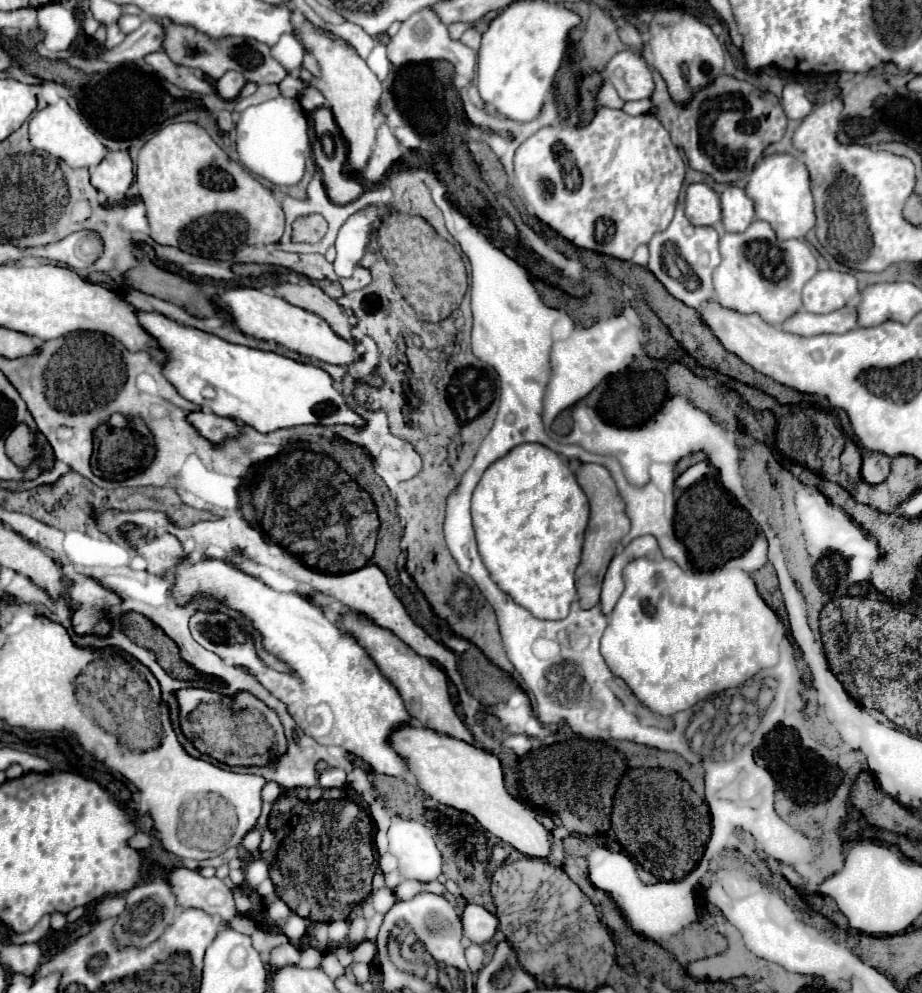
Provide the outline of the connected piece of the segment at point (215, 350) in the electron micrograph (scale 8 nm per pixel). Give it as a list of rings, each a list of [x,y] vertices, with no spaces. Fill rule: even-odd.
[[[140,310],[138,320],[162,348],[158,358],[166,360],[164,376],[184,398],[212,410],[218,416],[232,416],[262,434],[272,434],[282,428],[304,424],[348,424],[354,428],[366,426],[366,420],[348,406],[344,394],[334,386],[332,376],[318,366],[302,364],[276,352],[230,344],[202,330],[180,326],[178,322],[158,312]],[[206,386],[212,386],[216,390],[214,400],[206,400],[202,396],[202,390]]]

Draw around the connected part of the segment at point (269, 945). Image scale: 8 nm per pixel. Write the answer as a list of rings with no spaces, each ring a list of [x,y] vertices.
[[[262,931],[252,935],[252,944],[259,953],[266,955],[268,957],[270,951],[280,944],[290,943],[290,940],[284,935],[280,935],[279,938],[271,938],[267,936]]]

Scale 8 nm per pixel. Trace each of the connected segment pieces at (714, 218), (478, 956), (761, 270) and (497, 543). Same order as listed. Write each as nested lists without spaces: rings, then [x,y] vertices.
[[[692,184],[686,190],[686,216],[694,226],[722,226],[720,196],[708,184]]]
[[[470,944],[466,948],[466,960],[472,972],[478,972],[482,968],[482,960],[484,960],[484,950],[480,944]]]
[[[756,220],[748,226],[744,232],[726,232],[720,236],[720,254],[722,262],[714,270],[714,290],[716,300],[724,308],[732,308],[736,312],[744,314],[760,314],[768,324],[782,330],[784,320],[794,316],[796,312],[804,310],[802,302],[802,288],[804,284],[820,270],[832,270],[830,262],[818,252],[814,240],[808,240],[810,234],[814,234],[815,226],[804,238],[790,238],[790,240],[778,240],[772,232],[772,226],[764,220]]]
[[[520,444],[484,472],[472,496],[471,515],[480,556],[500,590],[510,594],[536,618],[566,618],[576,598],[574,572],[580,564],[584,530],[588,526],[588,498],[570,466],[542,444]]]

